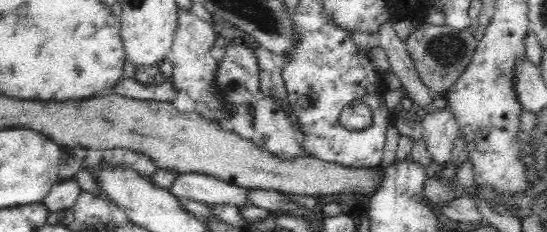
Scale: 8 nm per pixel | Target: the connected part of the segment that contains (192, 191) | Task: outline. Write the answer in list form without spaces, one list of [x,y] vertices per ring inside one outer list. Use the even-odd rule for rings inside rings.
[[[177,173],[170,185],[170,194],[181,200],[205,203],[209,207],[221,204],[245,206],[247,188],[219,181],[202,173]]]

